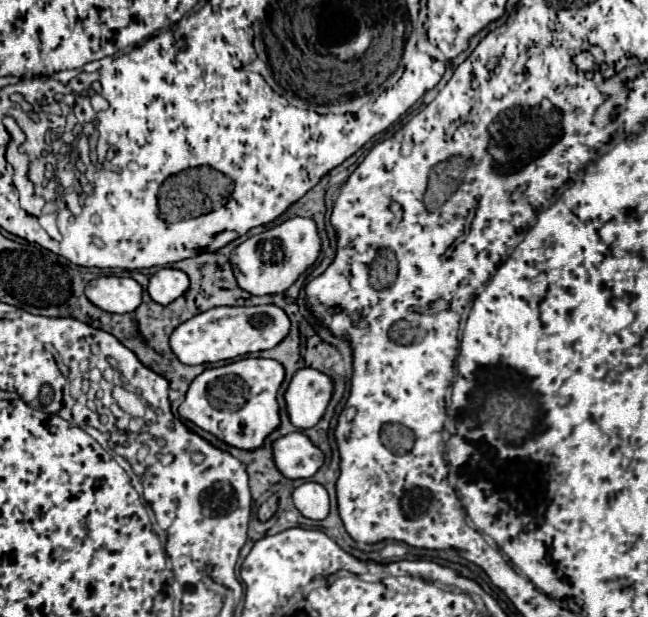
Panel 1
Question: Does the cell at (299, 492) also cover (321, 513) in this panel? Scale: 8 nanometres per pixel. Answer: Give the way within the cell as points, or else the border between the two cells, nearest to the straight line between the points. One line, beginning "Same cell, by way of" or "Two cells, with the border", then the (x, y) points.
Same cell, by way of (310, 503)

